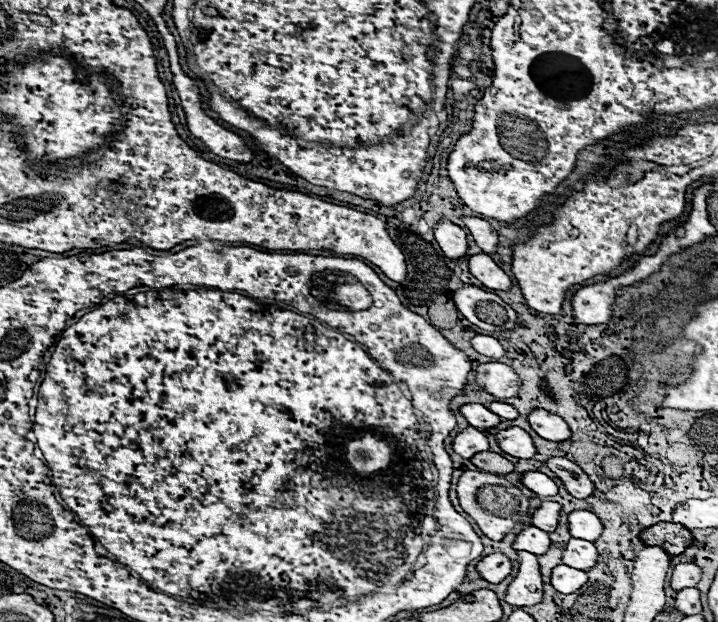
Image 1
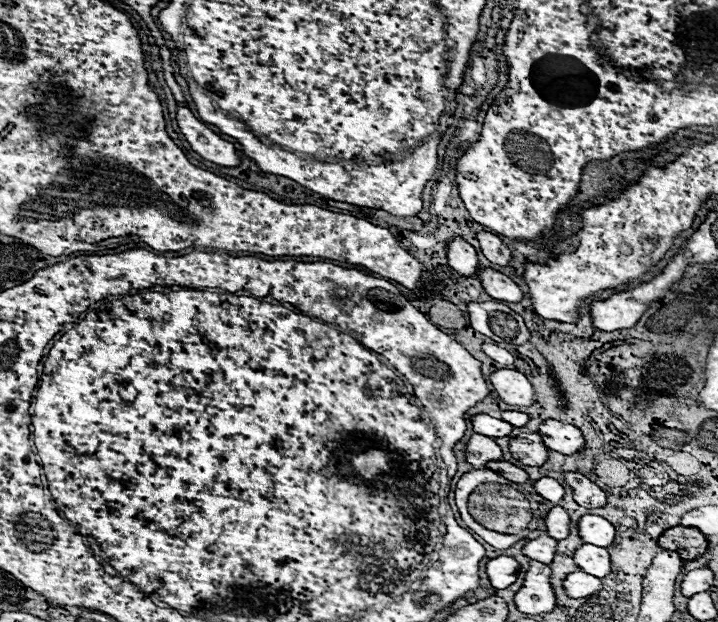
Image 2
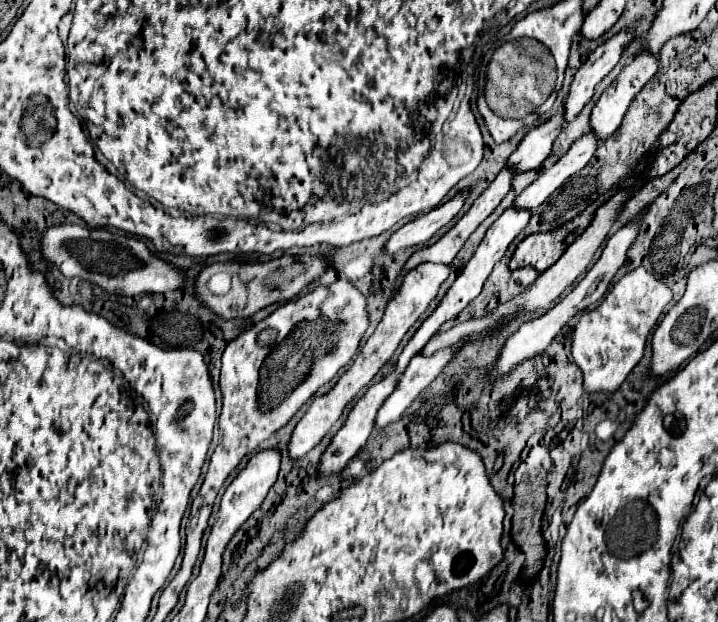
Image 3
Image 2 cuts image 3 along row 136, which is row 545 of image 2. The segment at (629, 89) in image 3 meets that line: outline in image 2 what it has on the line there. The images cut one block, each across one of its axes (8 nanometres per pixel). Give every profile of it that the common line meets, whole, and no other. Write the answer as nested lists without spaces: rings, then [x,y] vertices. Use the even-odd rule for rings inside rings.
[[[586,514],[578,520],[578,534],[584,542],[588,544],[600,544],[600,546],[610,546],[614,542],[614,526],[596,514]]]

